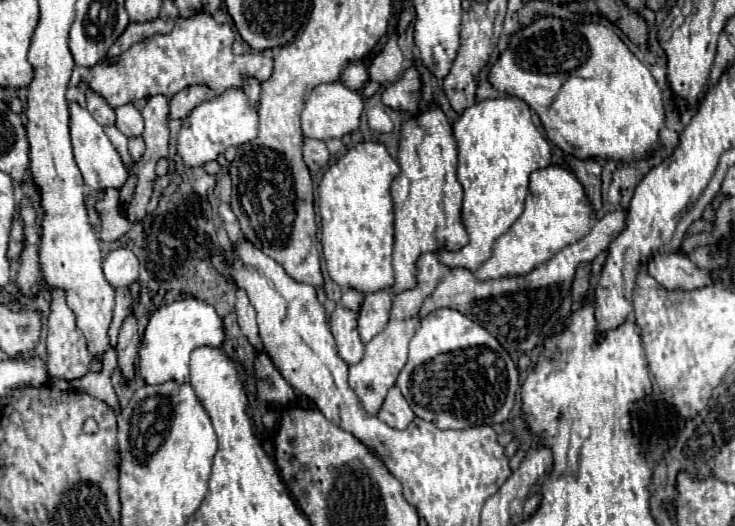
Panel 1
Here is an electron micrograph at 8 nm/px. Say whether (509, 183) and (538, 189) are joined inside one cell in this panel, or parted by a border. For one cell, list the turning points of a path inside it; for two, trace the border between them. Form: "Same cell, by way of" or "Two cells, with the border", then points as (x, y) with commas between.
Two cells, with the border (488, 260), (493, 254), (495, 241), (501, 235), (504, 235), (511, 228), (511, 225), (523, 214), (526, 198), (529, 194), (531, 173), (552, 165)

